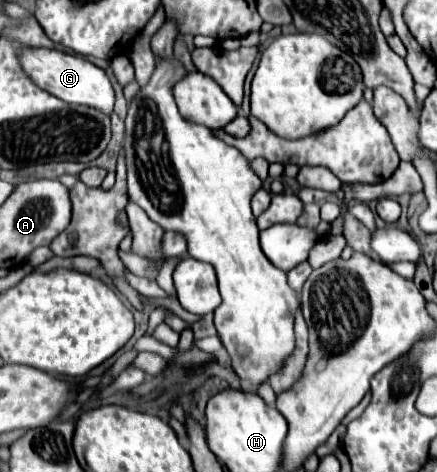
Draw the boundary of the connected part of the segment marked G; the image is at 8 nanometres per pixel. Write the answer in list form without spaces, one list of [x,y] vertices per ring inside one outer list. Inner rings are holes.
[[[25,48],[21,52],[21,66],[39,88],[57,96],[59,100],[69,102],[69,104],[89,106],[89,108],[95,108],[107,116],[113,112],[113,106],[115,106],[113,86],[105,74],[105,70],[91,64],[89,60],[79,58],[79,56],[71,56],[71,54],[65,54],[59,50]]]

